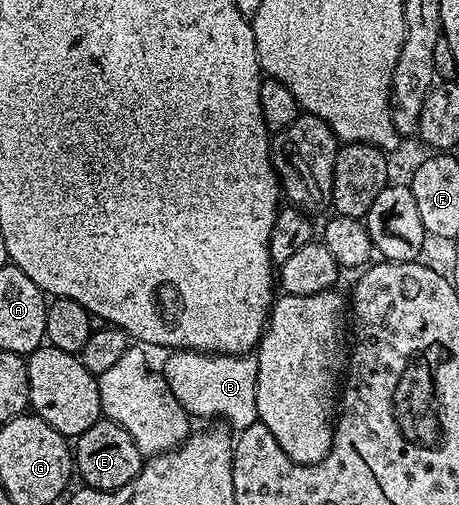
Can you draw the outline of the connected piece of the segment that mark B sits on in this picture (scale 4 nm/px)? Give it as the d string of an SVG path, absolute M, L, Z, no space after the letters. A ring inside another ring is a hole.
M175 350L164 355L165 363L159 366L159 371L162 377L167 382L167 387L171 390L171 393L179 404L183 406L186 412L194 419L197 418L213 418L209 420L221 420L217 418L226 418L230 422L230 427L237 426L238 431L243 431L251 425L252 422L258 421L257 417L257 405L255 404L255 388L257 387L257 359L249 354L202 354L200 350Z

